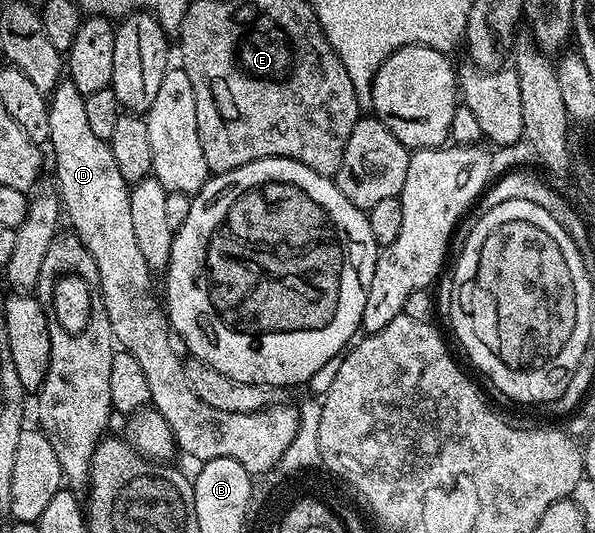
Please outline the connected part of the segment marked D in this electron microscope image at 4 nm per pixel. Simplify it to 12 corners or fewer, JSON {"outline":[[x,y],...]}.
{"outline":[[69,79],[48,142],[114,340],[198,463],[279,468],[298,405],[208,407],[136,244],[131,186]]}

